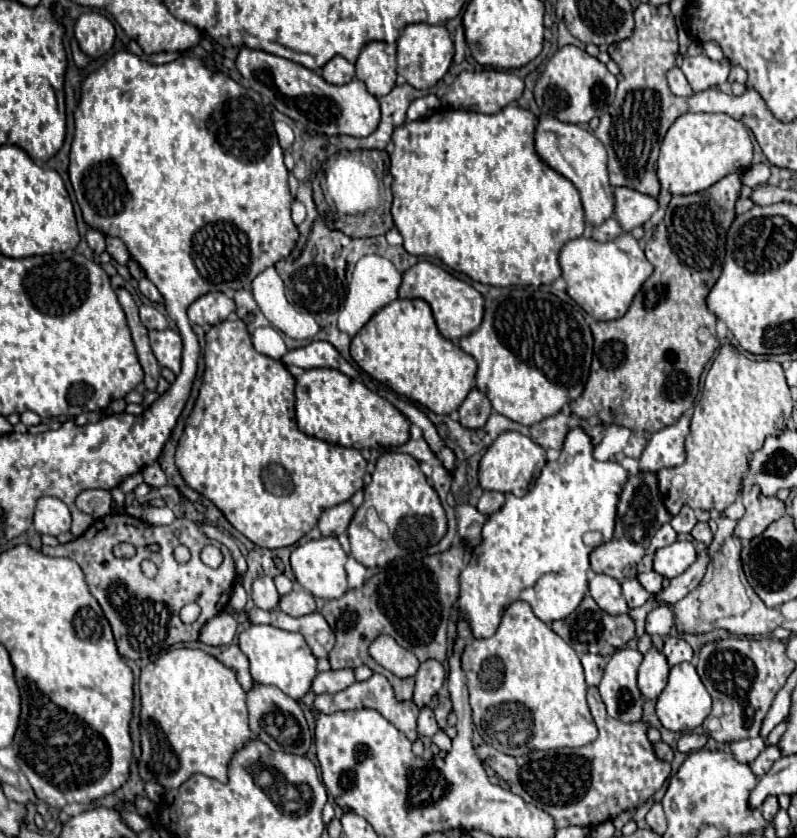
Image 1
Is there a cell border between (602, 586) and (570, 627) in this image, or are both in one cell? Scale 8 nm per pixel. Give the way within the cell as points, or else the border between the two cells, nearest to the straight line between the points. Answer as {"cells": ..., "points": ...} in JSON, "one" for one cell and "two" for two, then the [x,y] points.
{"cells":"two","points":[[588,593],[600,606],[600,609],[603,609],[606,613],[618,616],[630,611]]}

